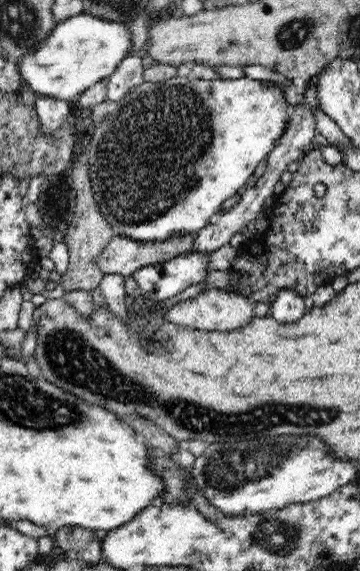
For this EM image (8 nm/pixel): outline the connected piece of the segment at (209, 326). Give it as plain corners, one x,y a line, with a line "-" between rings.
209,288
203,293
200,292
195,298
180,301
167,310
164,310
164,317
166,317
170,323
189,327
190,329
224,332
226,330
242,328
242,326
255,315
254,307
256,304
258,304
258,301
240,293
226,291
226,288

